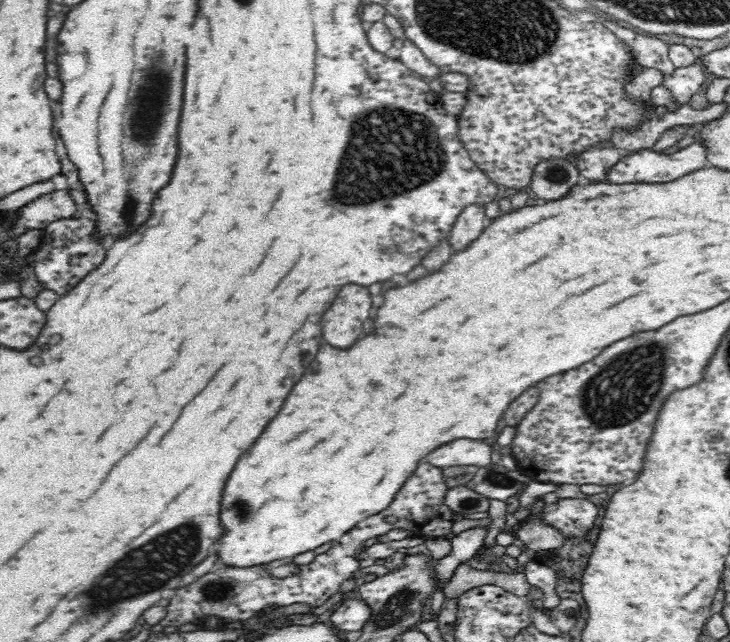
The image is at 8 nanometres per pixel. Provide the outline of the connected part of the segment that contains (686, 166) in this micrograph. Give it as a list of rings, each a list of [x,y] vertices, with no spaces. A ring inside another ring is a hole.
[[[698,141],[676,152],[665,154],[651,148],[640,148],[634,152],[625,152],[620,160],[606,170],[606,180],[612,184],[626,184],[626,182],[670,182],[688,172],[709,165],[706,151]]]

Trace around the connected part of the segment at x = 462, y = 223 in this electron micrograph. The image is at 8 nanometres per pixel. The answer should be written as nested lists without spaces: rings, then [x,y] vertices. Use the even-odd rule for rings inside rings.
[[[472,202],[462,208],[452,230],[456,230],[456,242],[472,242],[476,240],[486,226],[490,224],[490,218],[486,216],[485,204]]]

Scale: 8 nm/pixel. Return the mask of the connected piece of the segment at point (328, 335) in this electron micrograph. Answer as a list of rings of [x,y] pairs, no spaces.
[[[356,284],[344,286],[332,302],[332,308],[324,312],[322,340],[336,348],[352,346],[362,334],[362,324],[368,318],[370,308],[372,300],[368,288]]]

